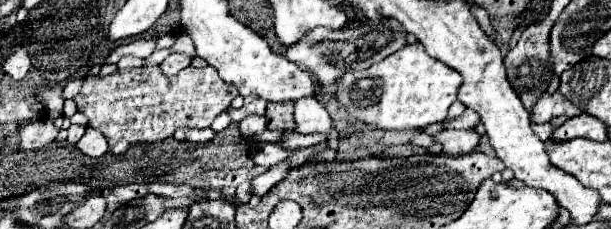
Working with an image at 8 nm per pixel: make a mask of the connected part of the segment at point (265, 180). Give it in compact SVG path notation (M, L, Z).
M280 161L278 165L270 167L264 175L254 177L254 179L250 181L250 185L252 185L252 195L264 197L280 179L284 179L284 173L286 173L288 169L292 169L292 167L290 167L286 161Z

